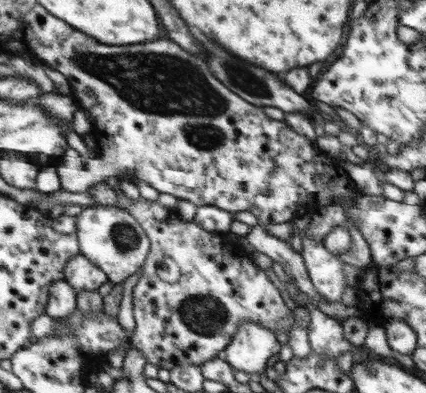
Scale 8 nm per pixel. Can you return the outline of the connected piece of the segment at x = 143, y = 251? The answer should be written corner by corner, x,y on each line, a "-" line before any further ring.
98,205
83,209
77,217
81,252
100,265
112,281
126,282
136,272
144,270
152,250
151,237
127,208

